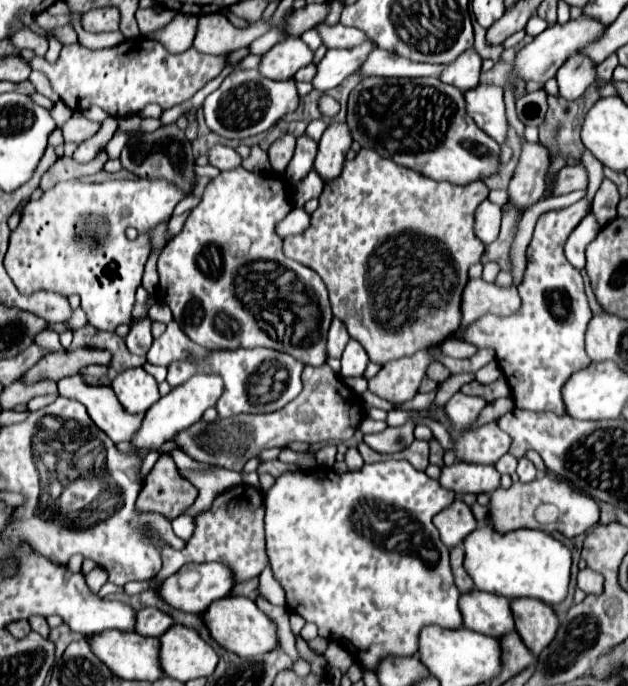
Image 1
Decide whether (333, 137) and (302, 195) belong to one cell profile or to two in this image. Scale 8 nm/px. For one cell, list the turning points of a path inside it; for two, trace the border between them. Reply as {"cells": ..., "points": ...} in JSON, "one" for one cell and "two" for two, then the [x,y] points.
{"cells":"two","points":[[314,168],[315,171],[323,178],[323,181],[325,182]]}

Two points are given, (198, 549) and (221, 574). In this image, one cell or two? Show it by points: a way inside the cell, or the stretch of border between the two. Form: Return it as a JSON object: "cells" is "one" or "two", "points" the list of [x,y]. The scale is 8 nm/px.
{"cells":"two","points":[[164,580],[177,573],[179,569],[182,569],[189,563],[219,562],[224,563],[235,572],[236,582],[238,583]]}

